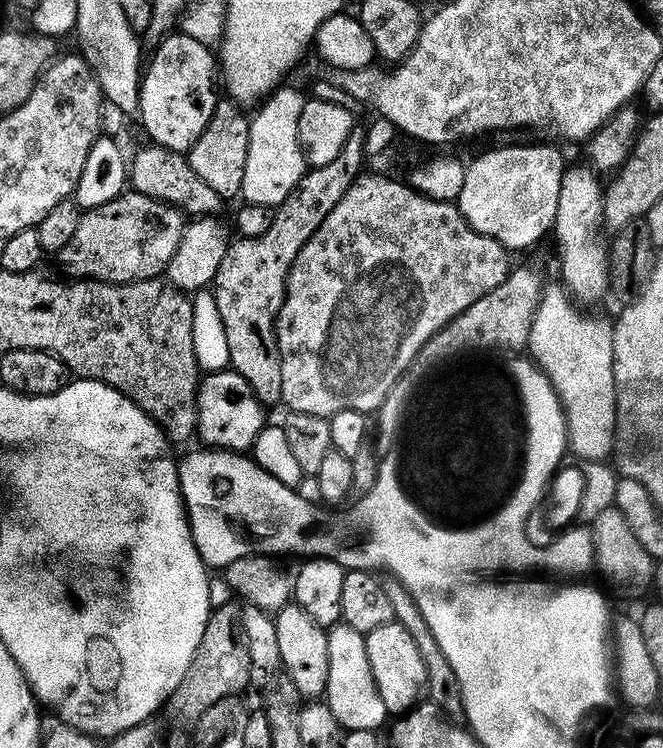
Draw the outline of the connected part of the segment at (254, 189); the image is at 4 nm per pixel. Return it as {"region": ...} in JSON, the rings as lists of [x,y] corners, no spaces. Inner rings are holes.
{"region":[[[277,87],[268,93],[259,105],[260,109],[251,113],[250,142],[246,150],[246,170],[242,173],[242,190],[240,196],[250,204],[281,204],[298,186],[304,177],[306,161],[304,149],[298,138],[298,118],[302,118],[302,106],[305,93],[296,88]]]}

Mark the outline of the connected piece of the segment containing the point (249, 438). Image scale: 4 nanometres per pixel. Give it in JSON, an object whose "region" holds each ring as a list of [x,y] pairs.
{"region":[[[231,370],[207,373],[200,381],[200,389],[196,391],[196,436],[204,439],[203,443],[209,448],[247,453],[260,431],[266,426],[264,412],[266,412],[265,405],[261,404],[260,399],[252,393],[246,378]]]}

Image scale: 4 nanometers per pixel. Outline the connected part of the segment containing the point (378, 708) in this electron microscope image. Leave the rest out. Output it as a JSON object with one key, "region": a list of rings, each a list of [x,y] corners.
{"region":[[[341,622],[327,629],[327,634],[326,647],[330,657],[330,671],[326,678],[323,699],[338,718],[341,728],[350,732],[354,730],[374,732],[383,729],[383,724],[390,720],[390,713],[386,710],[386,702],[382,702],[382,694],[378,694],[374,673],[370,670],[370,658],[366,658],[365,633]]]}

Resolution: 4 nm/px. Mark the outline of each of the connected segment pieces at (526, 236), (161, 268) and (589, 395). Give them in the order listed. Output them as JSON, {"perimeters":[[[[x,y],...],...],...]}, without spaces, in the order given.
{"perimeters":[[[[512,144],[509,148],[492,148],[465,167],[465,182],[458,199],[460,213],[475,232],[494,238],[504,248],[528,248],[555,225],[561,174],[565,167],[561,152],[548,144]]],[[[125,190],[102,206],[81,211],[70,242],[58,253],[65,277],[73,280],[101,280],[107,284],[129,284],[155,280],[167,269],[178,242],[182,242],[185,213],[175,204]]],[[[545,287],[532,319],[526,352],[544,371],[564,407],[571,455],[580,456],[581,461],[607,461],[616,442],[612,328],[592,316],[583,316],[579,310],[563,287]]]]}

